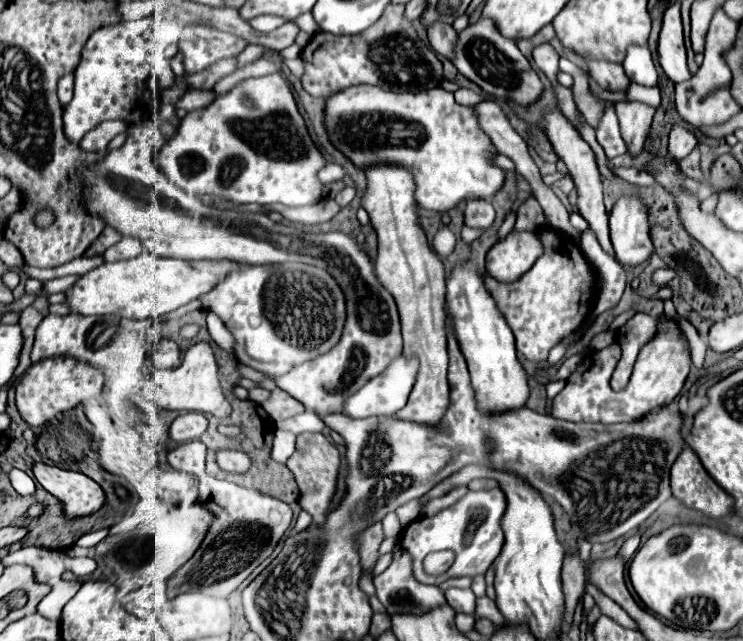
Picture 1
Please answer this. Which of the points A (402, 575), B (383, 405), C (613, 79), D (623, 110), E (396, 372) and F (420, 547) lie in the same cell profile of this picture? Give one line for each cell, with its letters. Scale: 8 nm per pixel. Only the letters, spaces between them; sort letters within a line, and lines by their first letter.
A
B E
C
D
F

